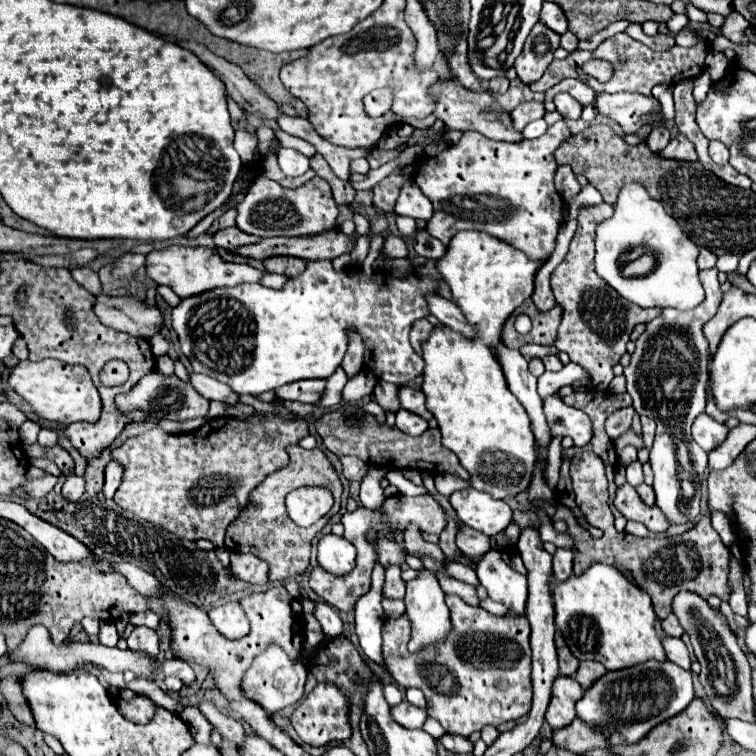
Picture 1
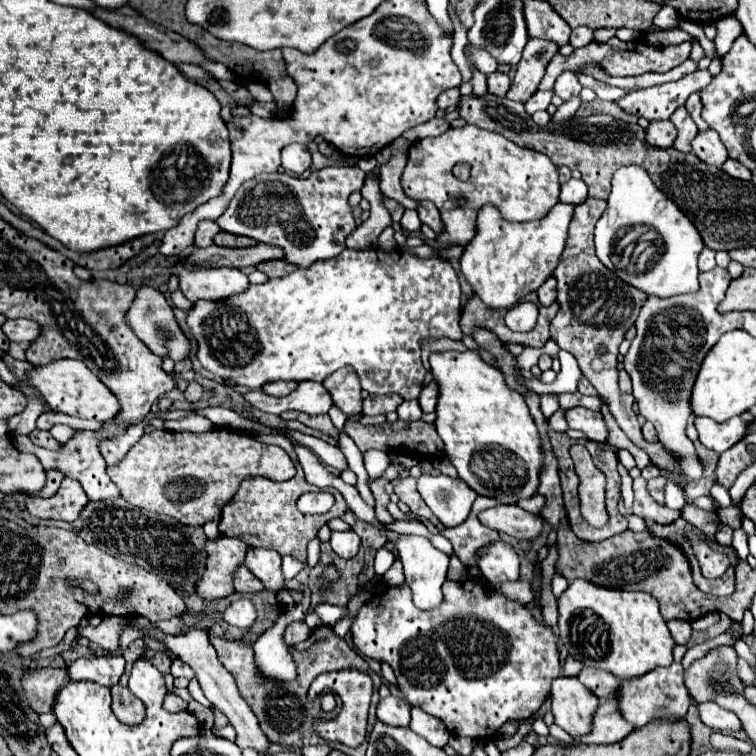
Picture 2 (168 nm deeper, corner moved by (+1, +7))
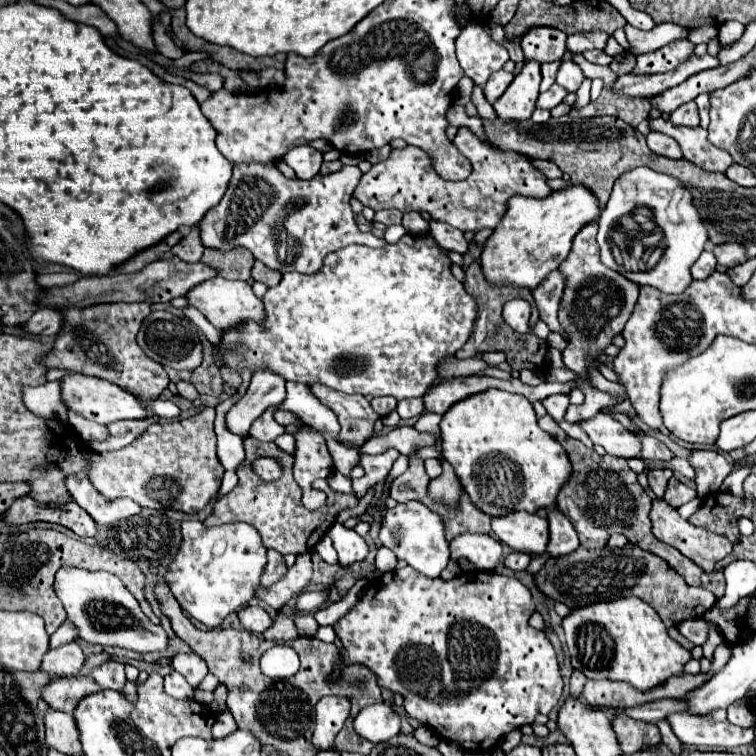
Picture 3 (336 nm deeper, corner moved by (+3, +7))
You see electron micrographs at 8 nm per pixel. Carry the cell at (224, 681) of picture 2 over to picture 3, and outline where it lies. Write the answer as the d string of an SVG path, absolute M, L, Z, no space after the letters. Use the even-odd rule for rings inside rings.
M61 567L55 575L55 593L63 603L67 619L77 627L79 639L87 643L125 647L135 653L163 651L167 647L167 633L163 627L153 625L143 615L135 597L111 573L91 573L77 567Z

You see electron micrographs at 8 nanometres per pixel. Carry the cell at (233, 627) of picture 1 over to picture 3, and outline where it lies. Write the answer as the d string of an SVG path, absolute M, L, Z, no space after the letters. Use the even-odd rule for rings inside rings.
M245 607L239 611L239 619L243 623L243 627L251 633L263 633L273 625L273 619L269 617L269 613L263 607Z

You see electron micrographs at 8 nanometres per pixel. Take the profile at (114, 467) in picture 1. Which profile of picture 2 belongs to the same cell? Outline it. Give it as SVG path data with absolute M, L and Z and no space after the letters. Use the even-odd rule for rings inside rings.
M133 423L123 435L119 435L119 437L113 437L111 441L105 441L103 445L101 445L101 455L105 457L105 461L107 461L107 465L109 467L113 467L113 465L117 465L125 455L127 455L127 451L139 441L139 437L143 435L143 427L145 427L147 423Z

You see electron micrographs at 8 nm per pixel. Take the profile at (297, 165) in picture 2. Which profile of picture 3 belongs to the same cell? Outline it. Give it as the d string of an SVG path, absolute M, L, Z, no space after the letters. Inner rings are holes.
M311 145L293 147L283 159L289 167L293 167L293 171L297 173L299 179L315 177L319 173L321 163L323 163L323 155L317 149L313 149Z

